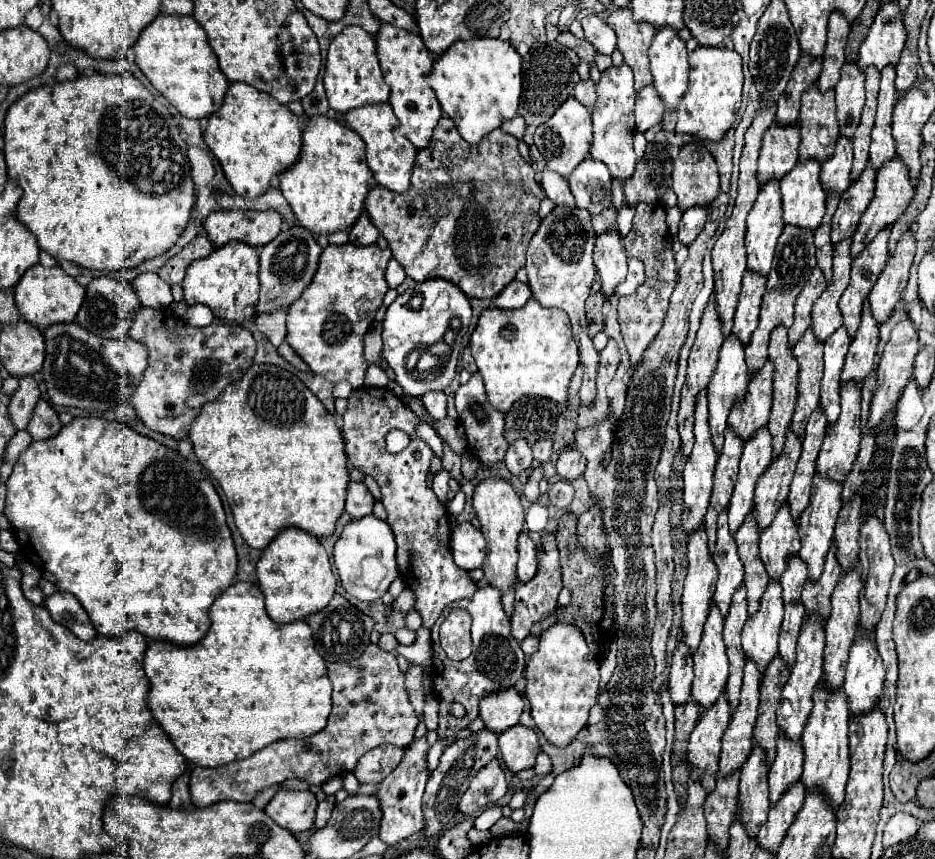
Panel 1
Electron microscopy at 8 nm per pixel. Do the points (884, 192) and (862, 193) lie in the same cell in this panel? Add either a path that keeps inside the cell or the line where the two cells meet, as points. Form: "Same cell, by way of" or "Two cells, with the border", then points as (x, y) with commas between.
Two cells, with the border (852, 239), (857, 231), (857, 226), (863, 212), (874, 198), (877, 172)

